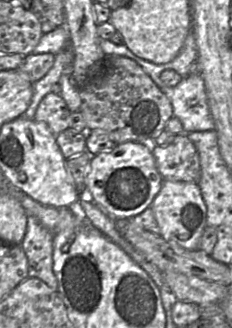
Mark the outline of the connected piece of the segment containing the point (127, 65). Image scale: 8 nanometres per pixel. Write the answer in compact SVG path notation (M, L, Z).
M118 55L106 56L102 72L85 85L80 85L81 110L87 131L104 132L116 145L124 142L150 144L165 128L167 121L173 116L168 97L153 82L150 76L135 61Z

